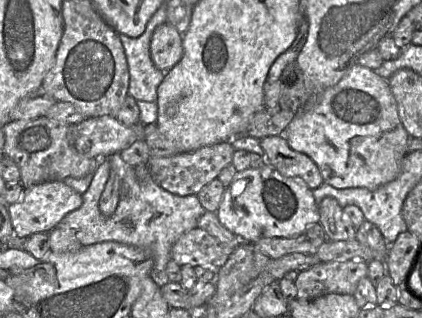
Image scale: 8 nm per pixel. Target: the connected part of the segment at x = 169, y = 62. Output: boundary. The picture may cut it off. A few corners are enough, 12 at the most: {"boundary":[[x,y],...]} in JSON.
{"boundary":[[169,22],[151,38],[157,69],[170,71],[183,57],[183,36]]}

